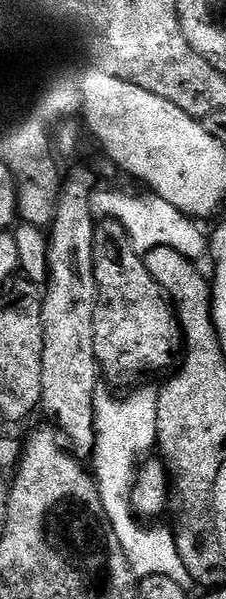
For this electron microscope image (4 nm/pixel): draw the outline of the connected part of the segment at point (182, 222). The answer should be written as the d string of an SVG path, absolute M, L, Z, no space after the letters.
M95 190L92 199L92 209L99 220L114 219L124 229L130 238L130 244L141 256L146 256L152 249L167 247L176 249L184 257L202 261L208 255L208 235L201 231L199 224L191 216L186 215L176 205L168 205L158 195L145 193L137 199L134 195L125 195L122 191Z

